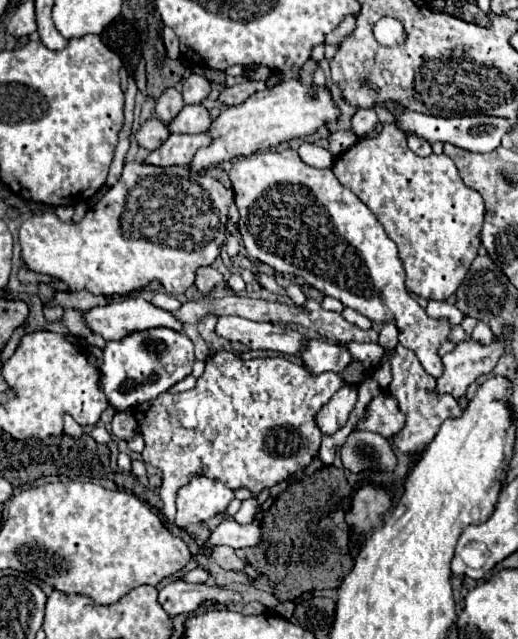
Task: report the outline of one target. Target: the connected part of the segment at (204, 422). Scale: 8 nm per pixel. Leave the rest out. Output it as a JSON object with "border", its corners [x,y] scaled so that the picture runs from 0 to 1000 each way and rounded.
{"border":[[[419,551],[396,567],[396,582],[380,592],[380,604],[373,610],[346,617],[319,613],[303,620],[292,635],[261,645],[268,679],[280,689],[280,701],[272,707],[276,723],[315,739],[307,776],[315,782],[311,801],[322,817],[338,814],[342,767],[380,742],[423,751],[446,767],[477,761],[488,773],[500,773],[508,764],[523,764],[554,751],[562,742],[581,739],[604,714],[612,714],[620,698],[620,676],[612,670],[608,648],[658,604],[670,604],[658,585],[624,582],[616,588],[600,588],[585,573],[542,557],[465,563],[454,551]]]}

